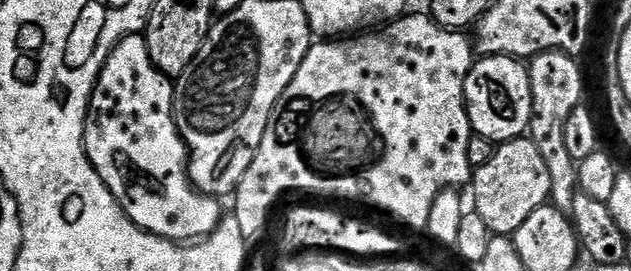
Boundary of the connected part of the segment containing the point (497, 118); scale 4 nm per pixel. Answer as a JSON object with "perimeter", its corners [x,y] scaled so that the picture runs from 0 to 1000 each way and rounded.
{"perimeter":[[[802,207],[762,210],[759,221],[750,225],[748,262],[742,273],[735,314],[735,376],[742,391],[742,439],[750,483],[765,509],[775,509],[781,531],[832,506],[843,424],[843,343],[840,339],[835,240],[823,214],[803,214]]]}

